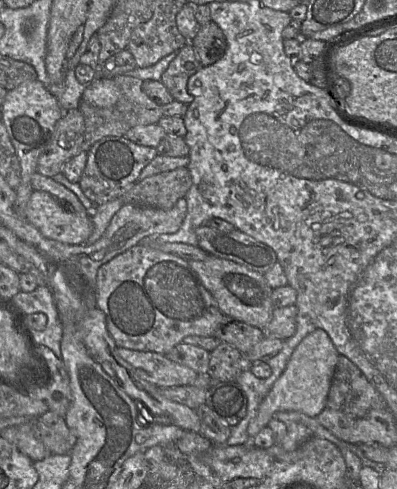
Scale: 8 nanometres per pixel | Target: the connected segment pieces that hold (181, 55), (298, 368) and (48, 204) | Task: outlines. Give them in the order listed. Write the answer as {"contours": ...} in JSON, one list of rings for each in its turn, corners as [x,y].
{"contours":[[[[187,43],[170,62],[160,81],[176,101],[188,106],[193,101],[193,96],[187,90],[188,79],[201,67],[203,66],[199,62],[192,44]]],[[[316,329],[308,334],[293,351],[281,376],[275,381],[271,390],[258,407],[257,414],[247,427],[247,433],[253,438],[266,427],[276,412],[301,412],[316,418],[324,409],[339,353],[328,334]]],[[[38,190],[29,198],[26,220],[46,238],[70,245],[86,243],[93,231],[91,217],[67,211],[52,195]]]]}

